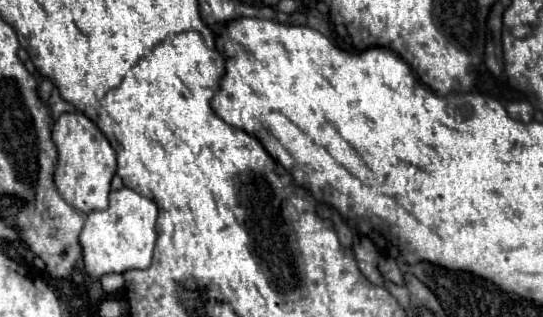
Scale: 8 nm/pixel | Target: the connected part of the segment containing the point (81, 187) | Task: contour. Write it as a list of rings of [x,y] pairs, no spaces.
[[[63,113],[53,125],[53,141],[59,151],[59,163],[55,169],[55,183],[61,197],[77,211],[91,213],[95,209],[107,209],[109,185],[117,169],[115,151],[99,127],[83,113]]]

